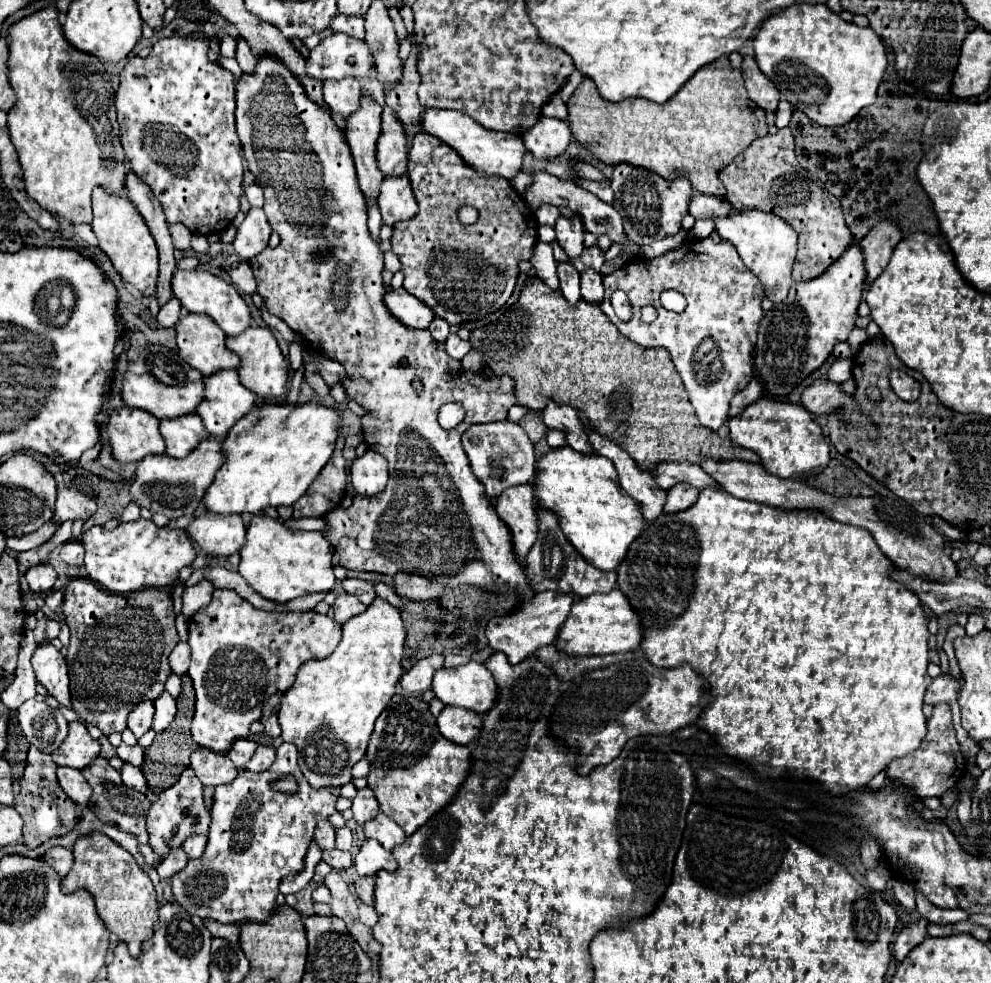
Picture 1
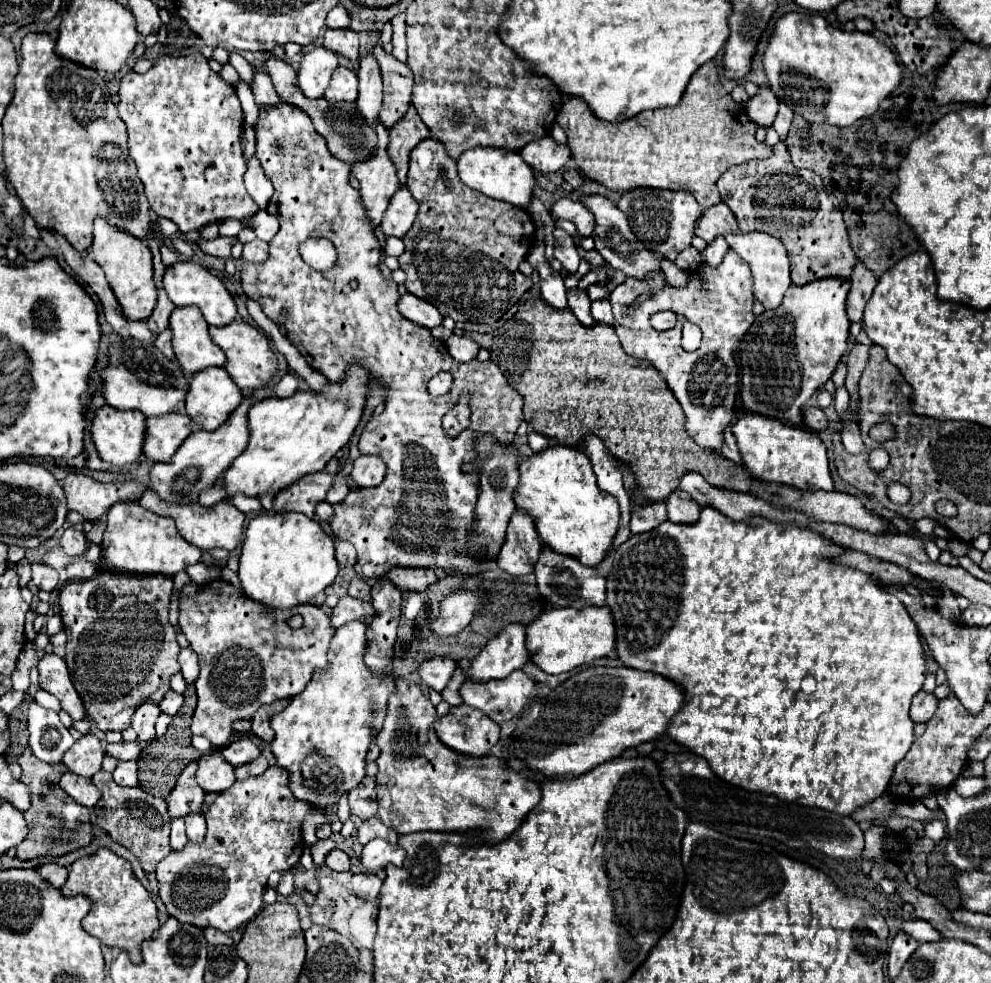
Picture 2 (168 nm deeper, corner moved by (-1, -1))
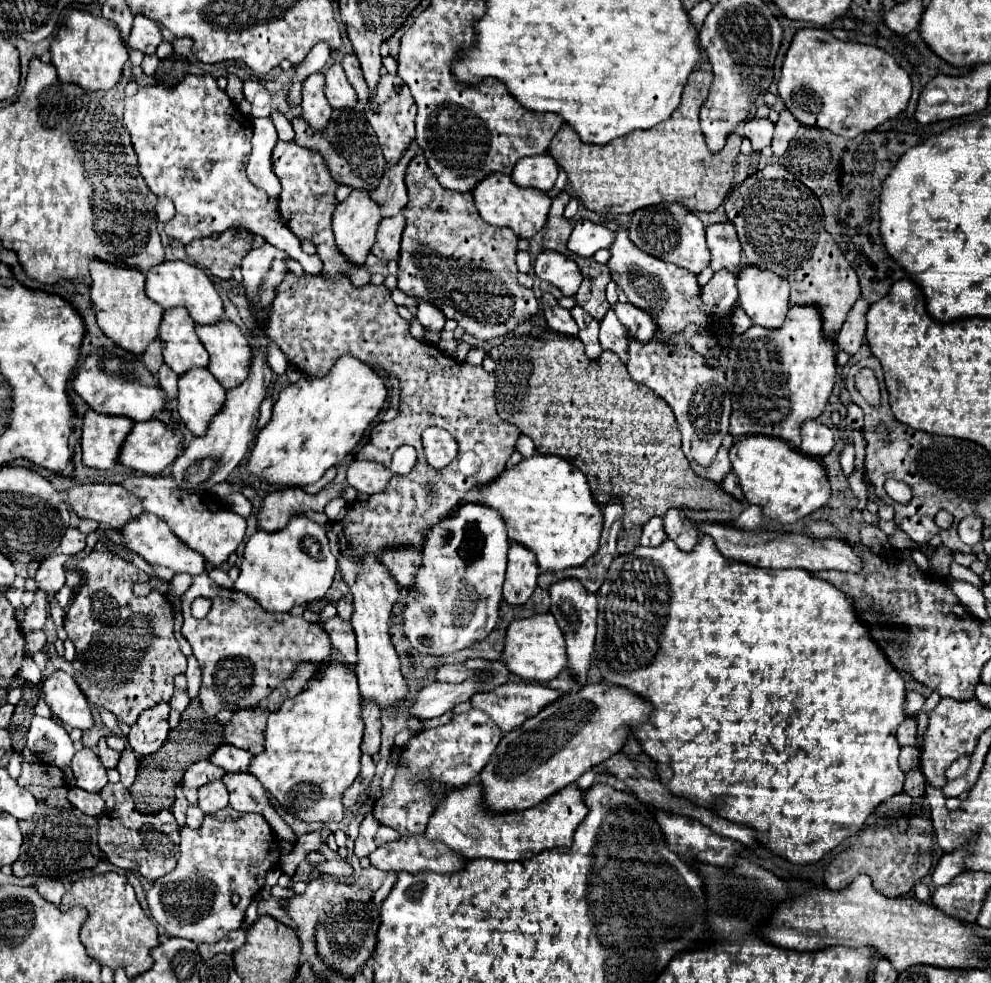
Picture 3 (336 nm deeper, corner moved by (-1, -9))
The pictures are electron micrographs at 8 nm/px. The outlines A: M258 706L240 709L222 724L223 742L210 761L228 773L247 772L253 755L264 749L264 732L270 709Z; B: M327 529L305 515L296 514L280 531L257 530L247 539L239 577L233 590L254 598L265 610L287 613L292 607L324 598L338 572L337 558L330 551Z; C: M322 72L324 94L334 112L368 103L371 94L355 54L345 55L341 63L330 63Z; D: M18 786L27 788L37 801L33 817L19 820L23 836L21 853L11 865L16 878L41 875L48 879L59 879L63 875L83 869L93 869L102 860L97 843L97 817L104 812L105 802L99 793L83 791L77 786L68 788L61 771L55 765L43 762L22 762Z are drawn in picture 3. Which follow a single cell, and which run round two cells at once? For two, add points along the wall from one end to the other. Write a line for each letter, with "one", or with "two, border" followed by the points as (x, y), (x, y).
A: two, border (223, 742), (233, 744), (252, 755)
B: one
C: two, border (341, 63), (348, 83), (355, 92), (358, 105)
D: two, border (69, 789), (66, 796), (69, 802), (89, 816), (96, 818)

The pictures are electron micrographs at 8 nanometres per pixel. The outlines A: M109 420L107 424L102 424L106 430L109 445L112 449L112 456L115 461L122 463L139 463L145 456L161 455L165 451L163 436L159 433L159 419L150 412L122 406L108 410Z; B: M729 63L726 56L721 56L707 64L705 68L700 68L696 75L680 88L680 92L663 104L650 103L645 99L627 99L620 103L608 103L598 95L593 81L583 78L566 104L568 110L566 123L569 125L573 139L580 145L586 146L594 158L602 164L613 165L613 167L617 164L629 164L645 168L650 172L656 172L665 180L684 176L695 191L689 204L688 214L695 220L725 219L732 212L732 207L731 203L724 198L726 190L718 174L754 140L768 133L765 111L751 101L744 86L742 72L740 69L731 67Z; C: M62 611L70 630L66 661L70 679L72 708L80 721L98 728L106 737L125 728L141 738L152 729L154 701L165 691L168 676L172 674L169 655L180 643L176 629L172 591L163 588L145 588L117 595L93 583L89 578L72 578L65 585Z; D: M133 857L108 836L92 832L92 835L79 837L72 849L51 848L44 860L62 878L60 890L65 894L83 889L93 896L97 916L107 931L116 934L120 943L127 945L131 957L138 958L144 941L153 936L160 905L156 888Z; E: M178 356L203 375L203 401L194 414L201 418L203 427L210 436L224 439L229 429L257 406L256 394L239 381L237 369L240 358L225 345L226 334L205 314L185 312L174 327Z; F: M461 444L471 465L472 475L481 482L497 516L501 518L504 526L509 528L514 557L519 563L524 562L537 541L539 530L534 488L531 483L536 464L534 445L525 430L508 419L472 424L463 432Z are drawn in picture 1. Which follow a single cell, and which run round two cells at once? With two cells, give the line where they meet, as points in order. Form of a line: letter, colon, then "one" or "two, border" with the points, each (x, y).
A: one
B: two, border (695, 192), (709, 195), (723, 197)
C: two, border (153, 701), (150, 699), (141, 701), (128, 714), (128, 727)
D: two, border (72, 849), (73, 863), (63, 878)
E: two, border (236, 370), (231, 368), (219, 369), (211, 375), (203, 377)
F: two, border (530, 482), (508, 487), (493, 503)

